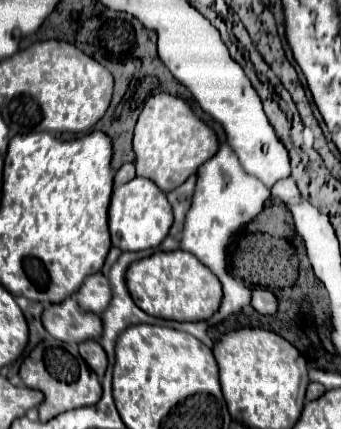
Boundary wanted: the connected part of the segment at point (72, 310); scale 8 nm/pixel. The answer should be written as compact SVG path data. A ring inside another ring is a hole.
M66 298L60 304L48 304L42 312L42 324L46 332L62 342L78 344L88 338L100 338L100 318L90 312L82 312L74 298Z

